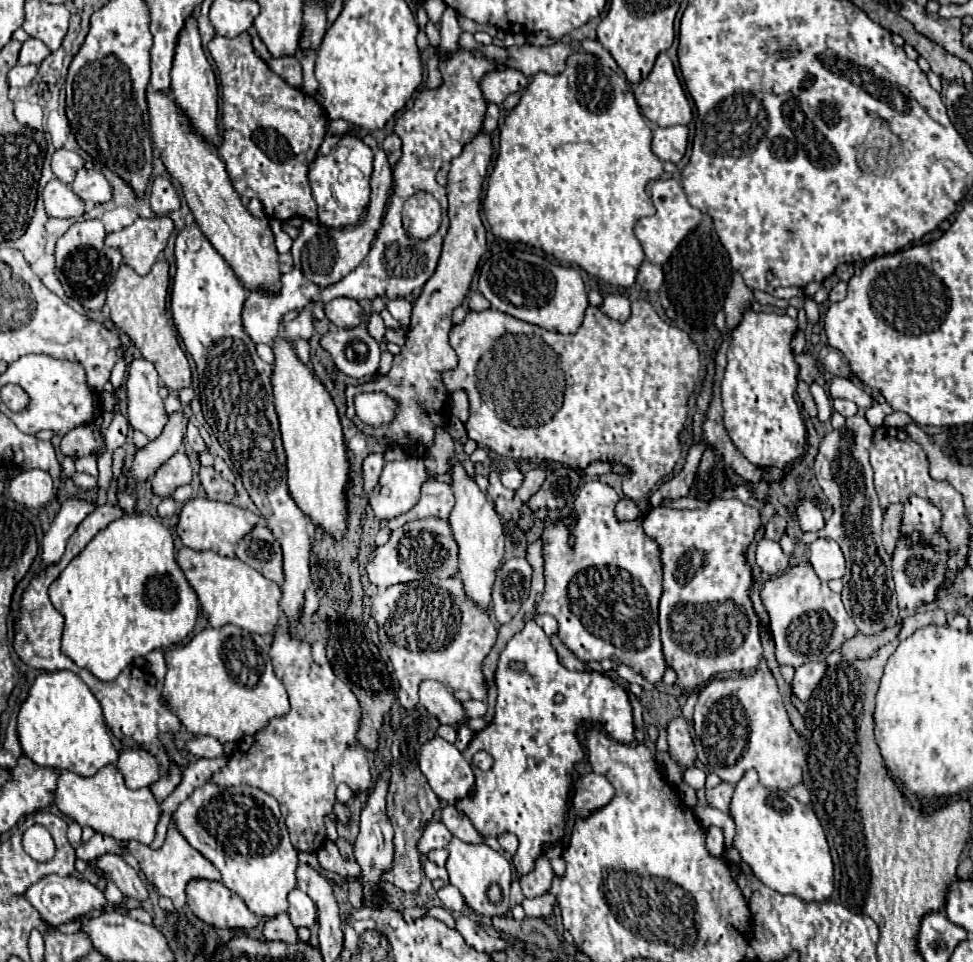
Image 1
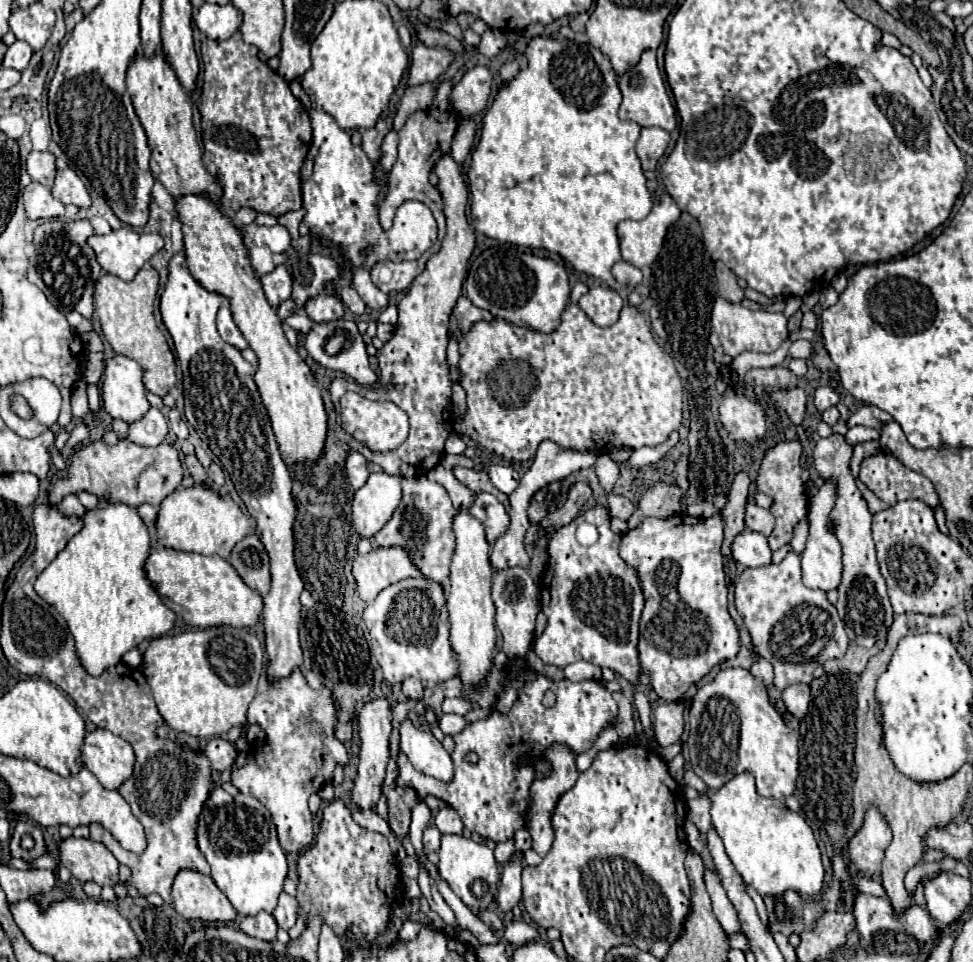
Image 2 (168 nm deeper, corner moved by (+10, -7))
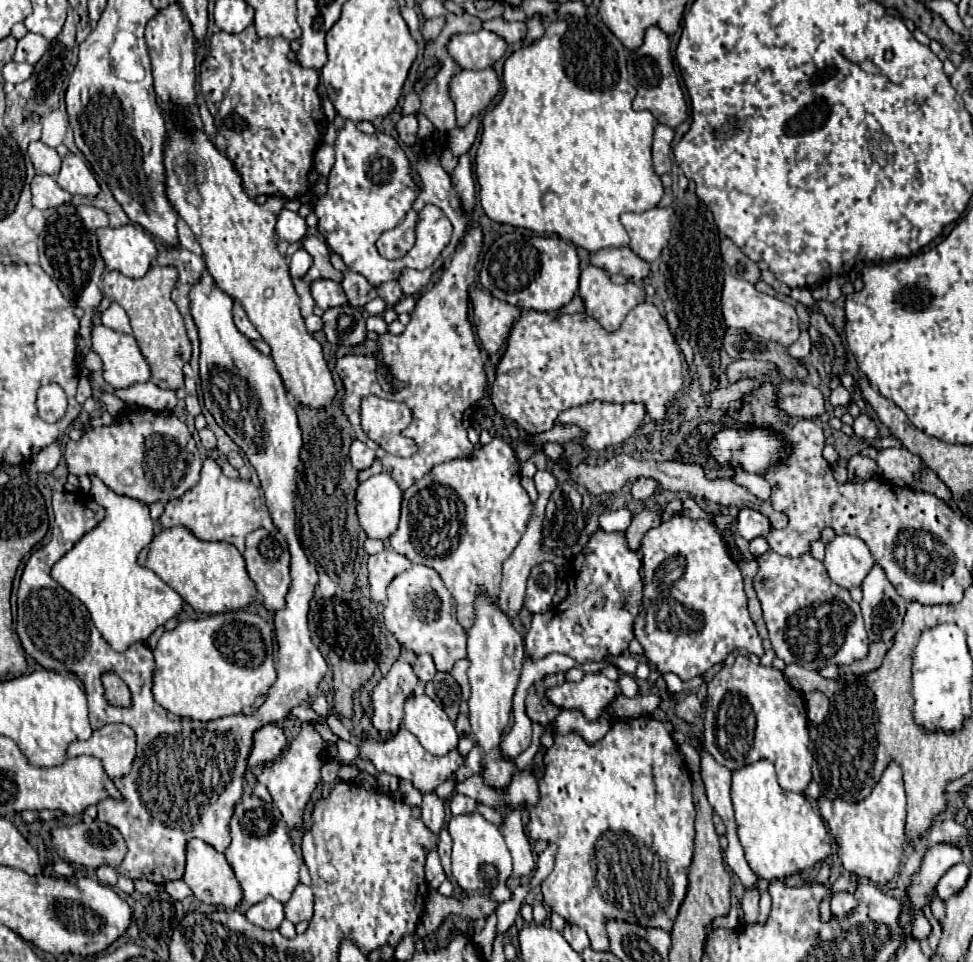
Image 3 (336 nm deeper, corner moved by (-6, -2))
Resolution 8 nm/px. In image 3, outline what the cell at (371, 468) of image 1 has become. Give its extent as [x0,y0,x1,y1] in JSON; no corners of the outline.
[350,441,374,471]

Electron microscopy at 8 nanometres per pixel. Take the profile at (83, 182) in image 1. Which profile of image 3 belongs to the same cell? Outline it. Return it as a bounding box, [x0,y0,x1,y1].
[58,155,100,197]

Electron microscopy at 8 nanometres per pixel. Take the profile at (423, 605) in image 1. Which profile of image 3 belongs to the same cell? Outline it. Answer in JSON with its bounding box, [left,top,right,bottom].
[384,565,466,671]

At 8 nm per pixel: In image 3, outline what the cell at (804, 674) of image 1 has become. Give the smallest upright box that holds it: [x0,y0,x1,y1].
[806,691,830,725]

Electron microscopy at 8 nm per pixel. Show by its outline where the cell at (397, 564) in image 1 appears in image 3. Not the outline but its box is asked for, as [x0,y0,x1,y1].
[368,547,412,603]

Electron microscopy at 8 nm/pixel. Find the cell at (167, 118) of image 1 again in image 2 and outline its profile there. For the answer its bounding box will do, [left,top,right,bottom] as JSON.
[126,50,222,200]

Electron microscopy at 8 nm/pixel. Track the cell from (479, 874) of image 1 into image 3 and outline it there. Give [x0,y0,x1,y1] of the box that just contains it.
[448,813,512,893]

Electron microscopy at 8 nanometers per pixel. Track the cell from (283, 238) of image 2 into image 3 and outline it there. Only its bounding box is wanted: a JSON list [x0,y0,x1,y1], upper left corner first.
[276,209,306,243]

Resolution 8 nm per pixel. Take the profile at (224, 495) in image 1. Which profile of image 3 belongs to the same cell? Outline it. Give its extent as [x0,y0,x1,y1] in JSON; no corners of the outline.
[198,427,216,451]

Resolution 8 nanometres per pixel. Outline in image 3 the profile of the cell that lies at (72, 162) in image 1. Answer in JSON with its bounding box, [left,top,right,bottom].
[28,141,62,177]

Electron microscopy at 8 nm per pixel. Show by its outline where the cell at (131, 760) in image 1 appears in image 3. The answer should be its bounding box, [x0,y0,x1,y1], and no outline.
[68,723,136,779]

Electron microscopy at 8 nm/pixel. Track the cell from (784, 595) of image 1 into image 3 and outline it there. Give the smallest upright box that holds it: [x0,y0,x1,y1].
[754,551,868,669]

